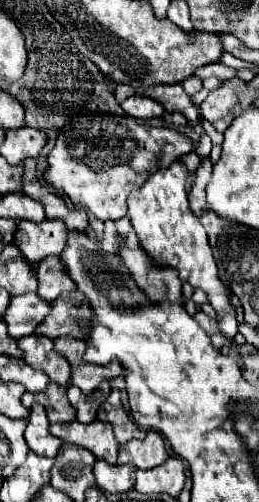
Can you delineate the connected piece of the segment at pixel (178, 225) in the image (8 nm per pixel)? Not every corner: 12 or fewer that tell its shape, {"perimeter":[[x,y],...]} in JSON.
{"perimeter":[[176,160],[128,198],[156,264],[202,288],[232,340],[238,322]]}

